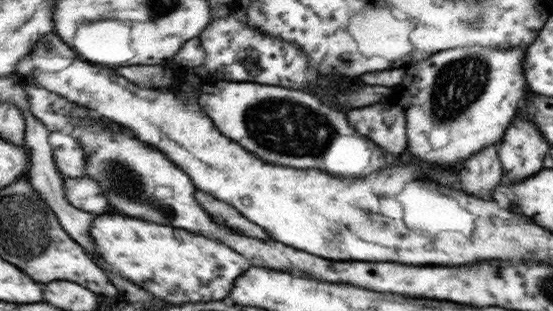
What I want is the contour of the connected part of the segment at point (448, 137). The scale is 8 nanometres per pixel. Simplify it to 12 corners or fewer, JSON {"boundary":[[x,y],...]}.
{"boundary":[[527,45],[456,47],[404,71],[406,153],[458,168],[528,92]]}

